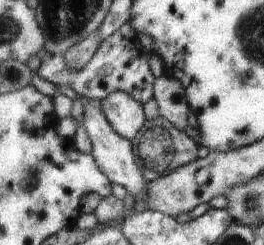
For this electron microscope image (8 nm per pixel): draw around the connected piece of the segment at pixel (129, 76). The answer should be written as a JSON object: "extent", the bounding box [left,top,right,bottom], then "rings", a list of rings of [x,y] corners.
{"extent":[38,23,157,104],"rings":[[[133,23],[124,24],[113,36],[102,42],[98,53],[93,56],[89,64],[79,70],[71,71],[67,68],[67,60],[63,53],[45,53],[44,63],[38,74],[55,85],[71,87],[79,97],[105,100],[111,93],[125,91],[132,94],[139,102],[147,104],[155,99],[155,83],[157,77],[151,70],[152,52],[143,46],[139,31]]]}

